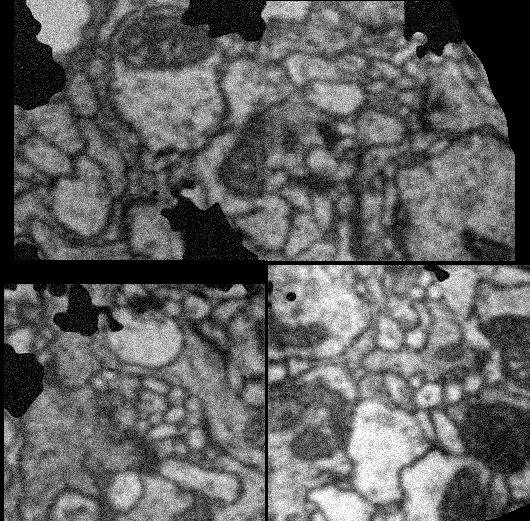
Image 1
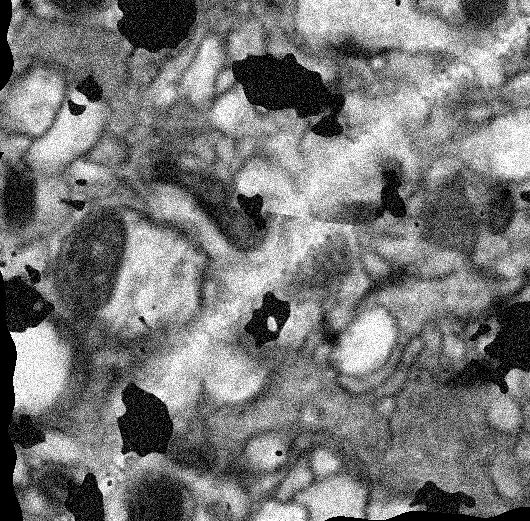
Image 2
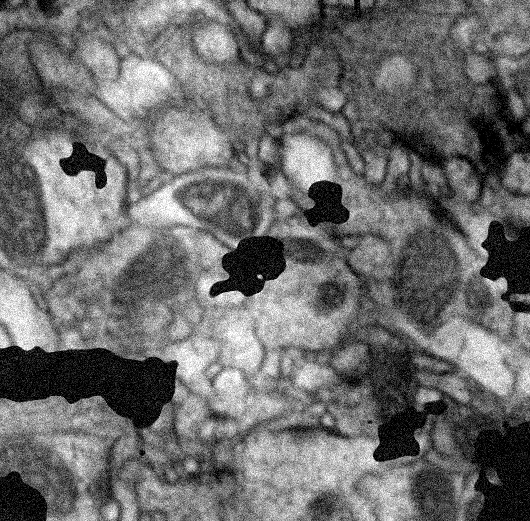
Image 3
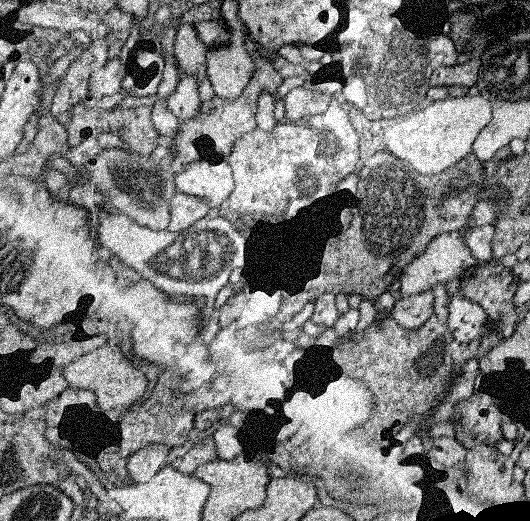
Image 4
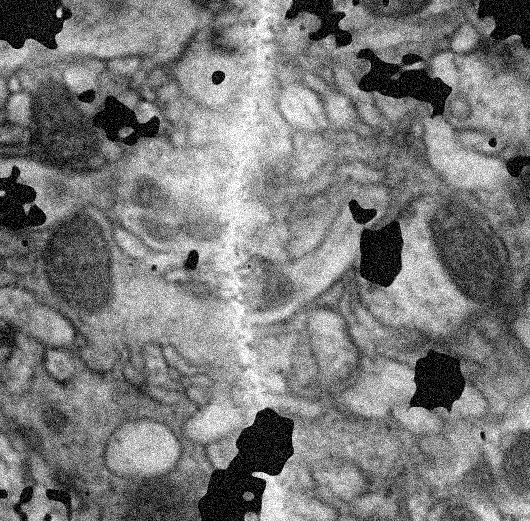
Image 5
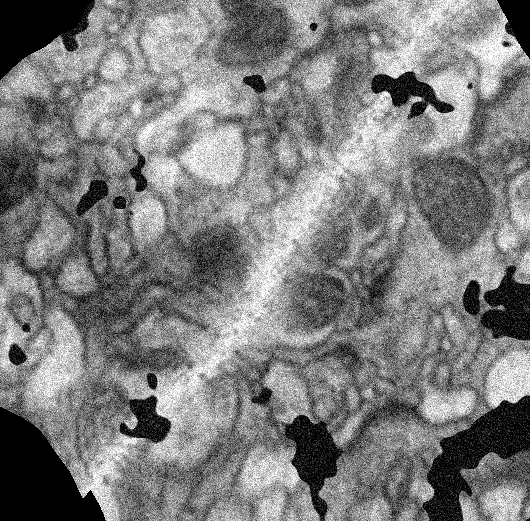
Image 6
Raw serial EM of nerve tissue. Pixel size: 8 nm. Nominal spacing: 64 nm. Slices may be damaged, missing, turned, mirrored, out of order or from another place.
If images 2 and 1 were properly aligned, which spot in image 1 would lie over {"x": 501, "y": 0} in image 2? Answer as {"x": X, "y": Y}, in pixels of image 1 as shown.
{"x": 512, "y": 354}

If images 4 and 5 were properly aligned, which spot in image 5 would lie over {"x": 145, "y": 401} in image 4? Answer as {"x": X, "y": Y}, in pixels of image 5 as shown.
{"x": 339, "y": 412}

